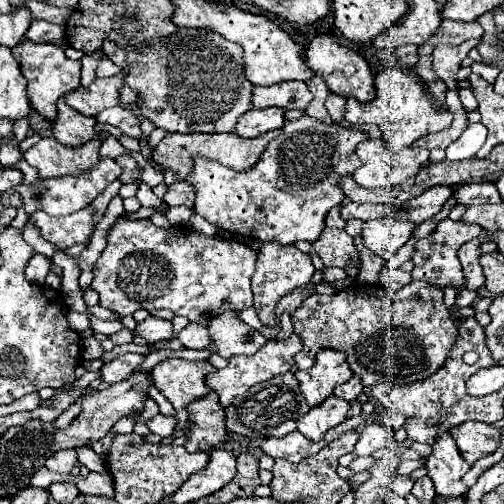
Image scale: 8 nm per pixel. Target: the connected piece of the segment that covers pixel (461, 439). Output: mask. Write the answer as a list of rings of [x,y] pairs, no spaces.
[[[465,422],[451,430],[451,436],[461,452],[461,456],[473,464],[483,456],[493,454],[499,448],[501,430],[485,422]]]

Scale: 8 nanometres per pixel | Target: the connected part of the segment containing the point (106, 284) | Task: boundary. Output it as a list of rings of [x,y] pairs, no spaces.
[[[117,218],[113,226],[107,246],[101,252],[95,264],[95,280],[91,288],[101,296],[101,306],[117,312],[119,316],[133,314],[137,310],[159,310],[167,308],[173,314],[181,314],[191,322],[207,324],[207,316],[217,316],[227,310],[243,310],[253,306],[251,292],[251,276],[255,272],[257,254],[235,240],[227,240],[223,236],[203,236],[199,232],[191,232],[185,228],[177,228],[175,234],[151,224],[149,220],[125,220]]]

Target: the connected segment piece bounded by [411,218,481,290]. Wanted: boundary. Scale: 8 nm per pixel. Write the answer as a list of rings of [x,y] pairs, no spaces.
[[[445,218],[443,222],[439,222],[437,228],[429,236],[417,240],[417,244],[415,244],[415,252],[413,252],[413,258],[411,258],[413,264],[415,264],[413,280],[427,280],[429,284],[439,286],[439,288],[443,288],[447,284],[453,284],[459,290],[463,290],[465,278],[463,278],[463,272],[461,272],[457,250],[459,250],[459,246],[477,238],[479,234],[481,234],[481,226],[477,226],[477,224],[453,222],[451,218]]]

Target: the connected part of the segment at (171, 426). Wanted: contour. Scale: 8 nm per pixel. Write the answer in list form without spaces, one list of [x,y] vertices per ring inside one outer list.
[[[153,416],[147,420],[147,426],[153,434],[159,434],[159,436],[171,436],[175,432],[175,426],[177,426],[177,418],[175,416]]]

